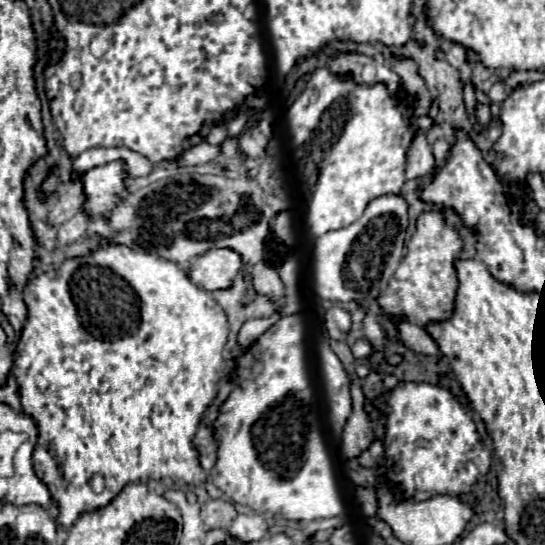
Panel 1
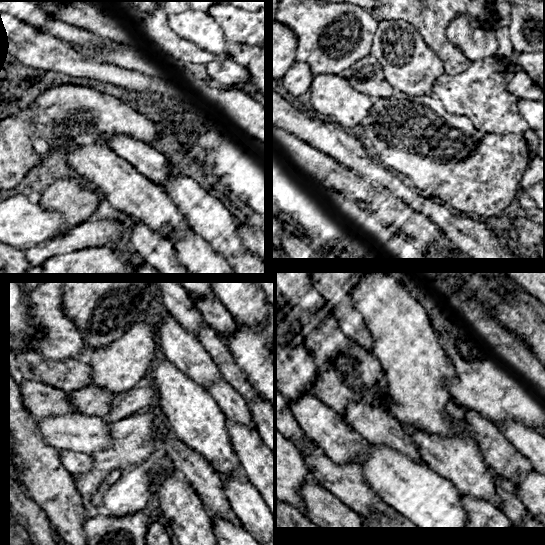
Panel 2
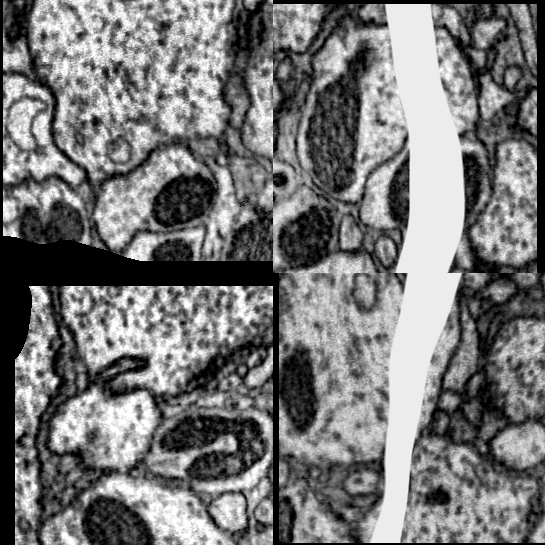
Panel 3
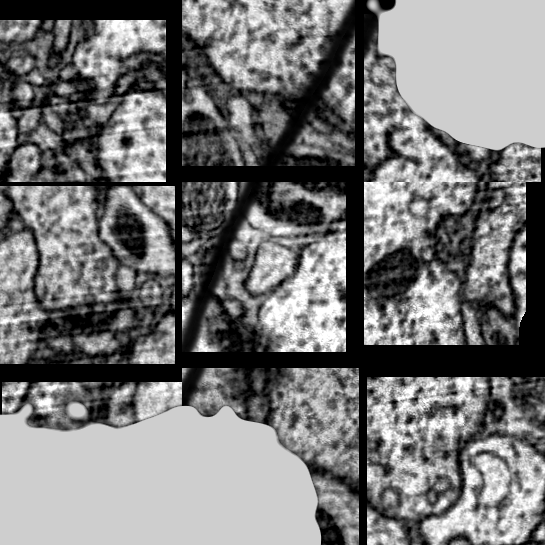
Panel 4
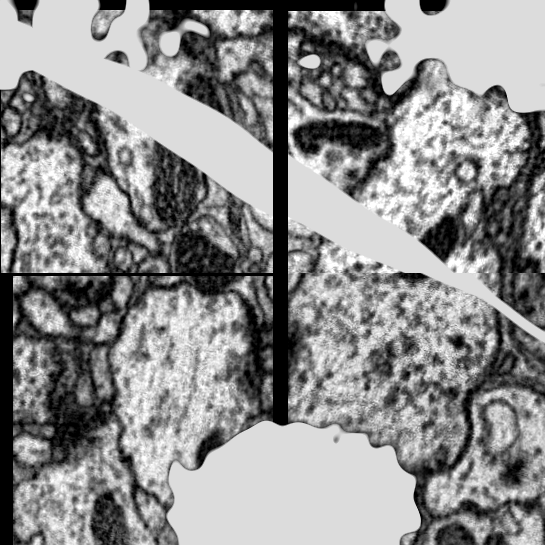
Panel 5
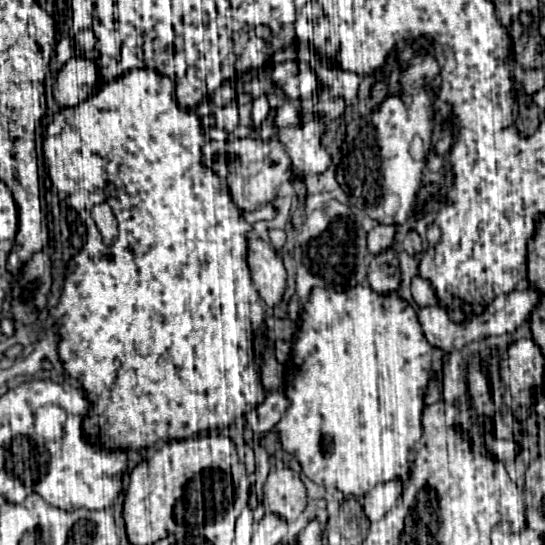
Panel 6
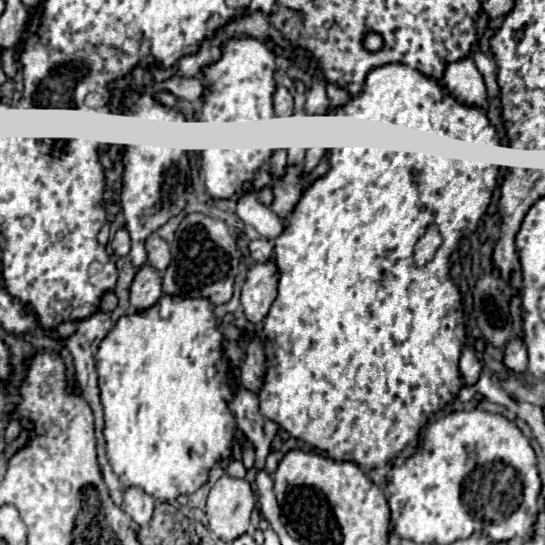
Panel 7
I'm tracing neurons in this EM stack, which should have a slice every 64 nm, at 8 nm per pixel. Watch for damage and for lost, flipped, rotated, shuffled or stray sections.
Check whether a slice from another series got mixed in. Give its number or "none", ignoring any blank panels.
2

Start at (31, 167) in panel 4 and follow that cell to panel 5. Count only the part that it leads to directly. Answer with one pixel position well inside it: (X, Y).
(10, 121)

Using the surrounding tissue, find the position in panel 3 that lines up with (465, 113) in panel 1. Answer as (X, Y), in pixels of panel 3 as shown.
(523, 48)

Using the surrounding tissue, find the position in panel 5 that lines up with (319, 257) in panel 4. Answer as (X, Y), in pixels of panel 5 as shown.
(342, 256)

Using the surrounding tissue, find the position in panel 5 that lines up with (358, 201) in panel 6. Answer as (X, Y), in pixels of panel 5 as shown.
(178, 216)

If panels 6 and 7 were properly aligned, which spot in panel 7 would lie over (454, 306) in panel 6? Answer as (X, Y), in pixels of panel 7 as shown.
(75, 312)

